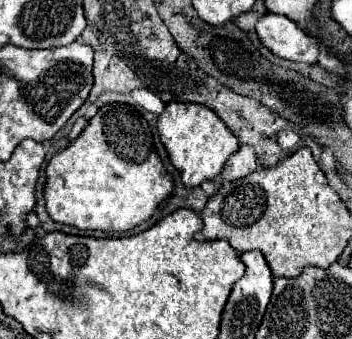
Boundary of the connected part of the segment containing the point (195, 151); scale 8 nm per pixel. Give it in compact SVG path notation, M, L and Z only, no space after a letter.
M169 102L157 120L161 142L167 148L171 164L179 170L181 180L187 188L195 188L205 180L219 178L227 158L239 148L237 136L219 120L211 108L203 104L185 104L185 102Z

